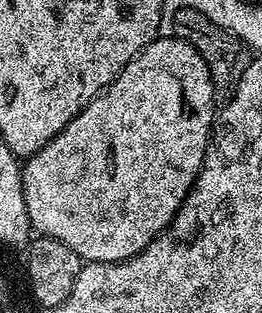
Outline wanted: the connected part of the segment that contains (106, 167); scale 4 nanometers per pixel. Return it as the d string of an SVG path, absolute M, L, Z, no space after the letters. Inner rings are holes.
M159 37L146 46L103 91L98 92L90 100L82 112L74 115L72 121L68 121L63 131L56 133L56 137L52 137L48 145L44 145L21 164L24 205L28 205L31 228L39 236L68 245L68 249L72 249L72 253L76 253L86 263L119 263L131 259L133 255L139 255L173 221L174 214L185 201L202 168L204 153L206 146L210 144L210 133L214 126L216 88L204 65L204 57L200 57L200 53L184 40L177 37L169 38Z

